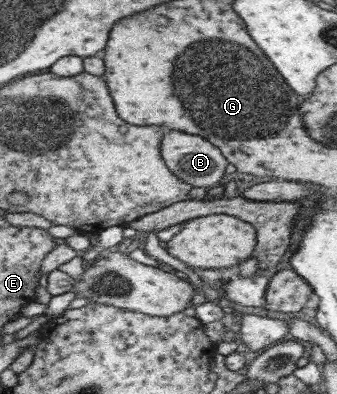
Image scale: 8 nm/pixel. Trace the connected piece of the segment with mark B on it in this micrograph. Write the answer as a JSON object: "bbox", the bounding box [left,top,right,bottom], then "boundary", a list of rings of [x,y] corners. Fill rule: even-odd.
{"bbox":[164,131,231,189],"boundary":[[[171,131],[165,139],[164,159],[173,172],[177,173],[183,181],[197,188],[211,189],[225,177],[227,167],[231,161],[225,156],[225,153],[214,145],[208,138],[183,133],[183,131]]]}

